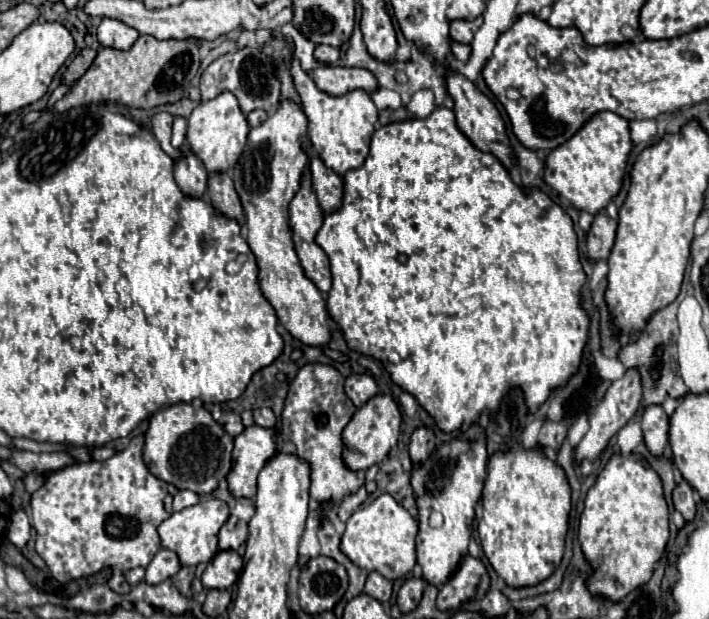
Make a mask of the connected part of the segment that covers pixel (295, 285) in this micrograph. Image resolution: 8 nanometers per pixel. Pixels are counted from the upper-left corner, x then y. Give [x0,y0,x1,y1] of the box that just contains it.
[230,101,330,347]

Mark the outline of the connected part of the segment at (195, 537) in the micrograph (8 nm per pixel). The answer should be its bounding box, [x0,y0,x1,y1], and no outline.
[158,499,228,565]

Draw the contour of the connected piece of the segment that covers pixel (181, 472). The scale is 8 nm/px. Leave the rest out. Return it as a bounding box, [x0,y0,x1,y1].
[144,403,234,497]

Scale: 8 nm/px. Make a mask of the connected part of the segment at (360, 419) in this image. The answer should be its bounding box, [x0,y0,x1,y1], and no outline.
[342,395,402,471]

